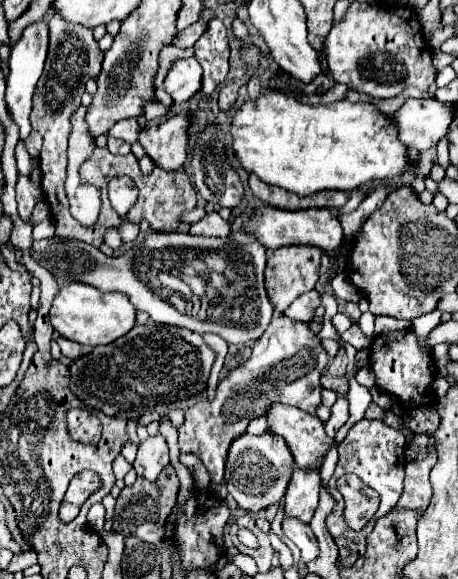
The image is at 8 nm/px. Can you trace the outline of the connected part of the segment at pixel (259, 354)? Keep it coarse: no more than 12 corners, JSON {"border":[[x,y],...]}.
{"border":[[275,313],[215,397],[185,409],[181,453],[223,481],[233,439],[273,403],[315,415],[327,353]]}

